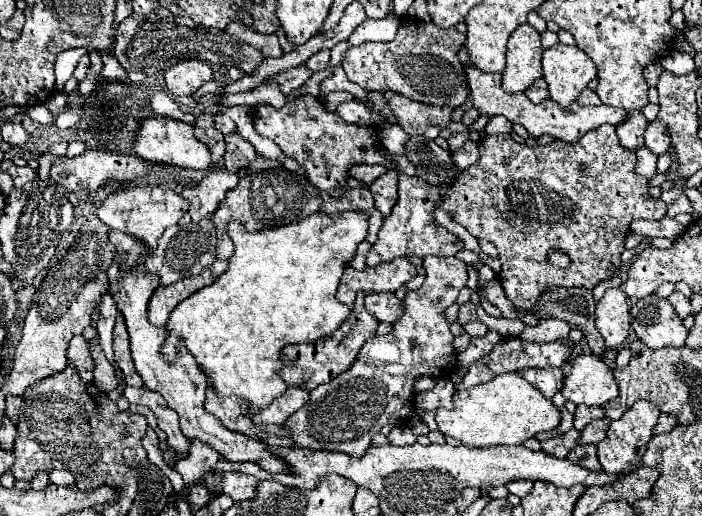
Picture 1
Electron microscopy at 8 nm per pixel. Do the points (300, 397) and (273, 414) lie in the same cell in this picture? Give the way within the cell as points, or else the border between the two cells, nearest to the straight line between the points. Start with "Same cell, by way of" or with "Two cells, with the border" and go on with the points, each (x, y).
Same cell, by way of (278, 415)

